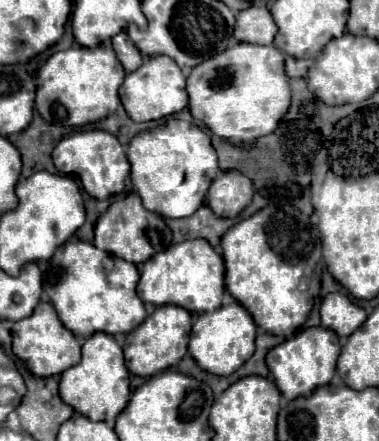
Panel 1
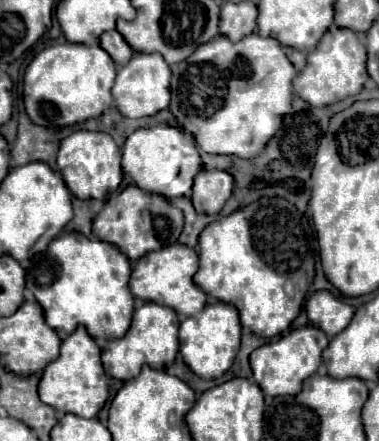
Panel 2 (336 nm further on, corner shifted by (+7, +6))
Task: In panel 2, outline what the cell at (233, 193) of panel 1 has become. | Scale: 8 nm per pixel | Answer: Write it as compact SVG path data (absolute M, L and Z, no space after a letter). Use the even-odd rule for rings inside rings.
M203 168L193 184L193 206L201 214L219 214L233 190L233 176L223 170Z

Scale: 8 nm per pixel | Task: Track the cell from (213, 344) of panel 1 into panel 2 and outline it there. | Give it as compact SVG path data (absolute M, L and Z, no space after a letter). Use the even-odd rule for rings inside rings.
M223 302L205 306L199 314L185 318L179 328L179 342L181 342L183 360L197 376L201 376L205 380L221 378L231 368L233 358L239 352L239 338L241 338L239 314L233 306L223 304Z

